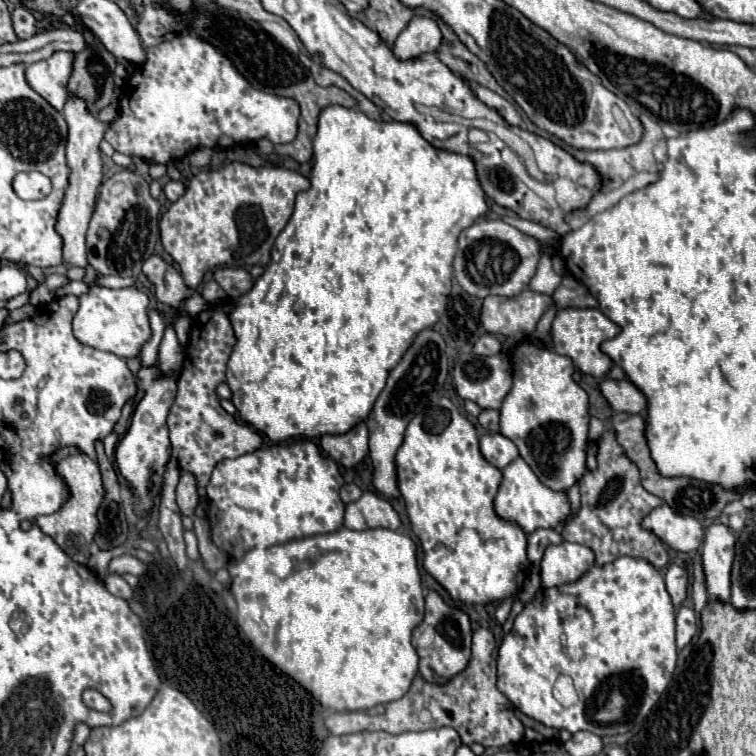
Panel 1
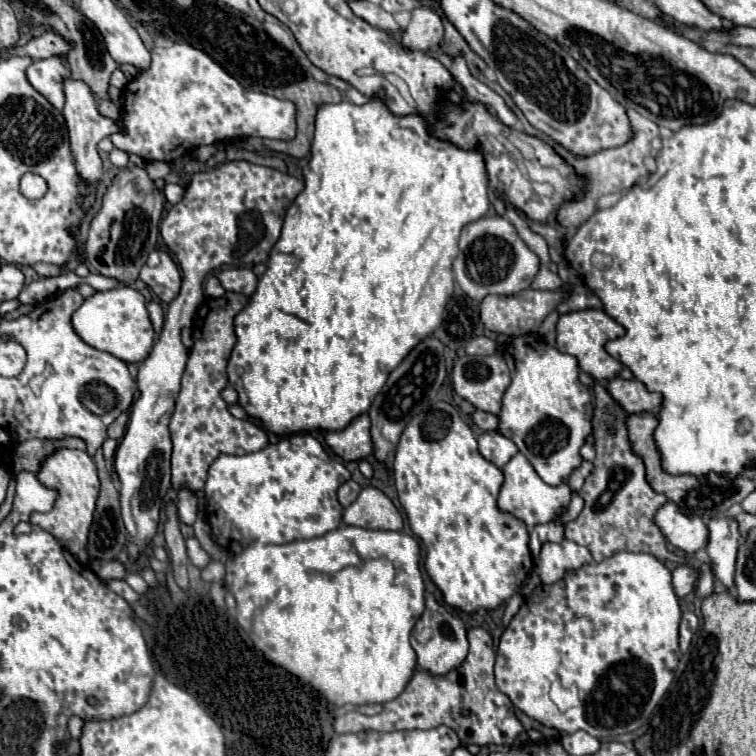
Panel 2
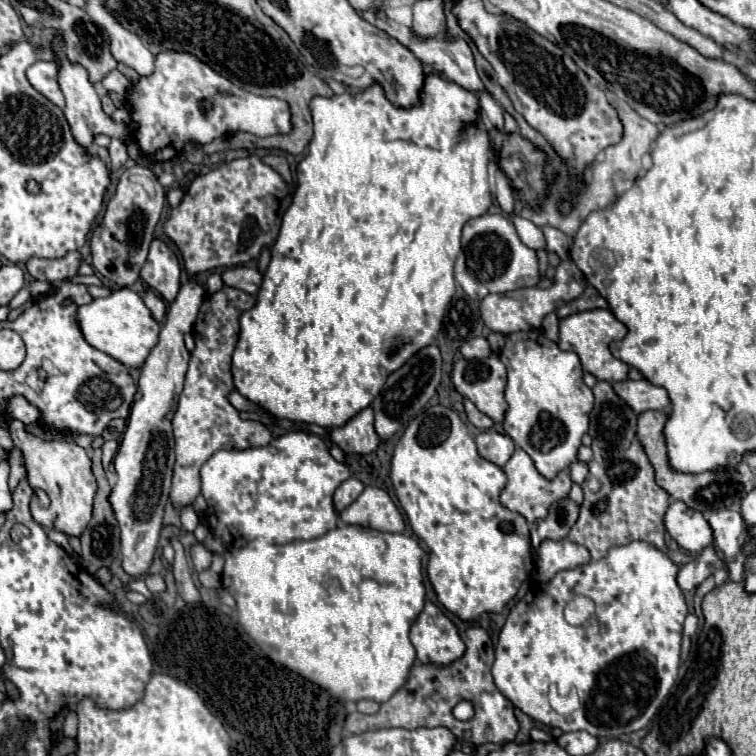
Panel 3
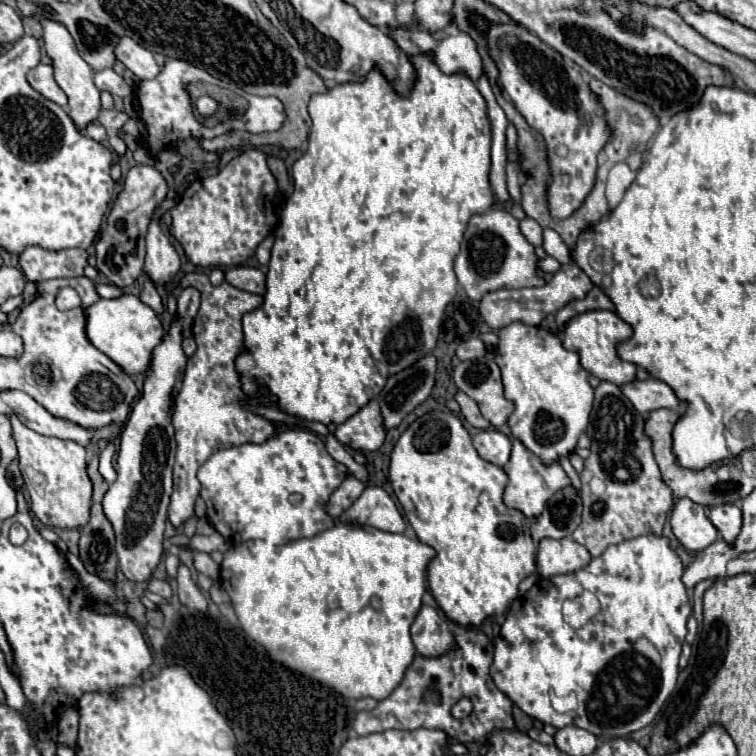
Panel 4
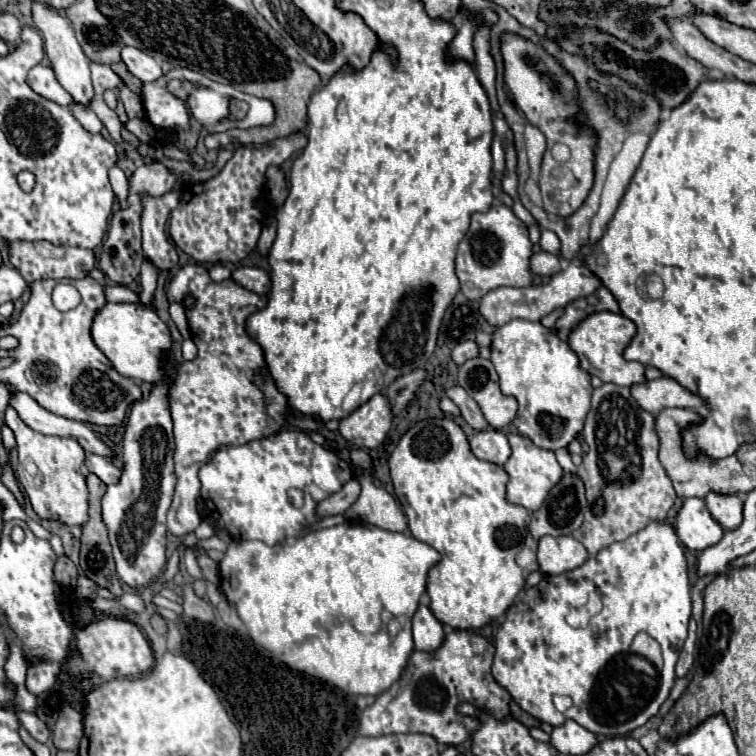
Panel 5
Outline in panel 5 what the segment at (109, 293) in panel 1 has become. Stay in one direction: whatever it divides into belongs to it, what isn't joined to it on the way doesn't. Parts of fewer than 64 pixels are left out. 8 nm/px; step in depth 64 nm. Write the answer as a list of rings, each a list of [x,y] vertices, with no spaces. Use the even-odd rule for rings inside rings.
[[[108,302],[94,318],[92,338],[96,346],[106,354],[110,364],[128,378],[156,384],[164,378],[162,358],[164,352],[172,350],[172,336],[168,326],[158,318],[158,314],[140,304],[112,304]]]

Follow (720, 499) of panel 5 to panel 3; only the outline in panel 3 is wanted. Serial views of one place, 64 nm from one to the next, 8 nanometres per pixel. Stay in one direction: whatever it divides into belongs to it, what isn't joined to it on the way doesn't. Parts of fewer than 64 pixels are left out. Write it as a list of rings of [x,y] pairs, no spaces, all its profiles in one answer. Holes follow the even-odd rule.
[[[724,508],[724,510],[712,512],[708,522],[714,530],[716,550],[720,550],[726,562],[732,560],[740,552],[740,536],[744,532],[742,516],[732,508]]]

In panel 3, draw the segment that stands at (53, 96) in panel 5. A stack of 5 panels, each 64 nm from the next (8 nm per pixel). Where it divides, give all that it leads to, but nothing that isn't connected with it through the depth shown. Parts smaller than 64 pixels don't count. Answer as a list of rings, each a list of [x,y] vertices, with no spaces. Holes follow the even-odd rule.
[[[36,62],[28,68],[26,76],[30,80],[30,84],[44,94],[50,102],[54,102],[56,106],[64,108],[64,96],[60,94],[60,86],[56,82],[56,62]]]

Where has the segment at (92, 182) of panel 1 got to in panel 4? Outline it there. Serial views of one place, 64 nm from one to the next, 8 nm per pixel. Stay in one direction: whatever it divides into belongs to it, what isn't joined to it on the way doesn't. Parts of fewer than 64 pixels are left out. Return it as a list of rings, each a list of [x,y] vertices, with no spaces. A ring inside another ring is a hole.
[[[40,18],[40,24],[44,28],[44,48],[48,58],[52,60],[52,68],[54,68],[54,78],[58,82],[58,86],[66,92],[68,96],[68,106],[70,106],[70,118],[76,122],[76,126],[80,126],[80,130],[86,128],[86,124],[90,120],[98,118],[98,110],[100,110],[100,92],[96,90],[94,82],[92,82],[92,68],[82,60],[82,56],[76,50],[76,44],[68,32],[68,28],[62,22],[56,20],[48,20],[48,18]]]

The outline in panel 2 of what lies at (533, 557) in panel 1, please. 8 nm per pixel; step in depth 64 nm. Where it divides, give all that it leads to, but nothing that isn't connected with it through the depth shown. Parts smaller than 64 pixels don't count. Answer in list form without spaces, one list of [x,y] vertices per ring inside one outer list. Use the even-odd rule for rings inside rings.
[[[556,516],[548,524],[536,524],[530,532],[530,552],[536,556],[544,542],[562,542],[564,540],[564,524],[560,516]]]

